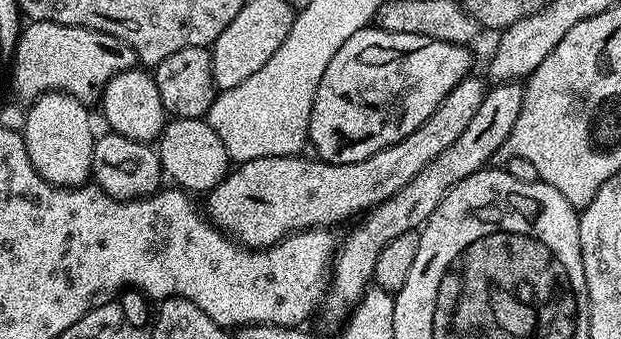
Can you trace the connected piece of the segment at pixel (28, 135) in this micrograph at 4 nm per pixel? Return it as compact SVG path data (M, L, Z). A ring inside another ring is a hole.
M43 93L27 106L23 139L34 171L52 185L75 187L92 176L92 156L97 134L92 133L89 106L65 93Z

